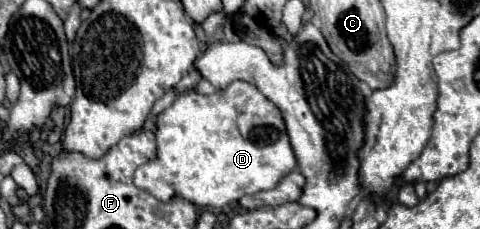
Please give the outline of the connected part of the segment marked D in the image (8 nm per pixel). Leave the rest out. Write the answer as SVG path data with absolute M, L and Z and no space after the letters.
M242 80L232 82L214 96L202 96L194 90L180 94L178 100L158 116L156 126L158 158L136 170L134 184L162 202L168 202L172 196L180 194L196 206L222 208L230 202L238 202L242 196L276 188L286 174L296 170L296 156L290 146L280 110L268 98L264 98L254 84Z

